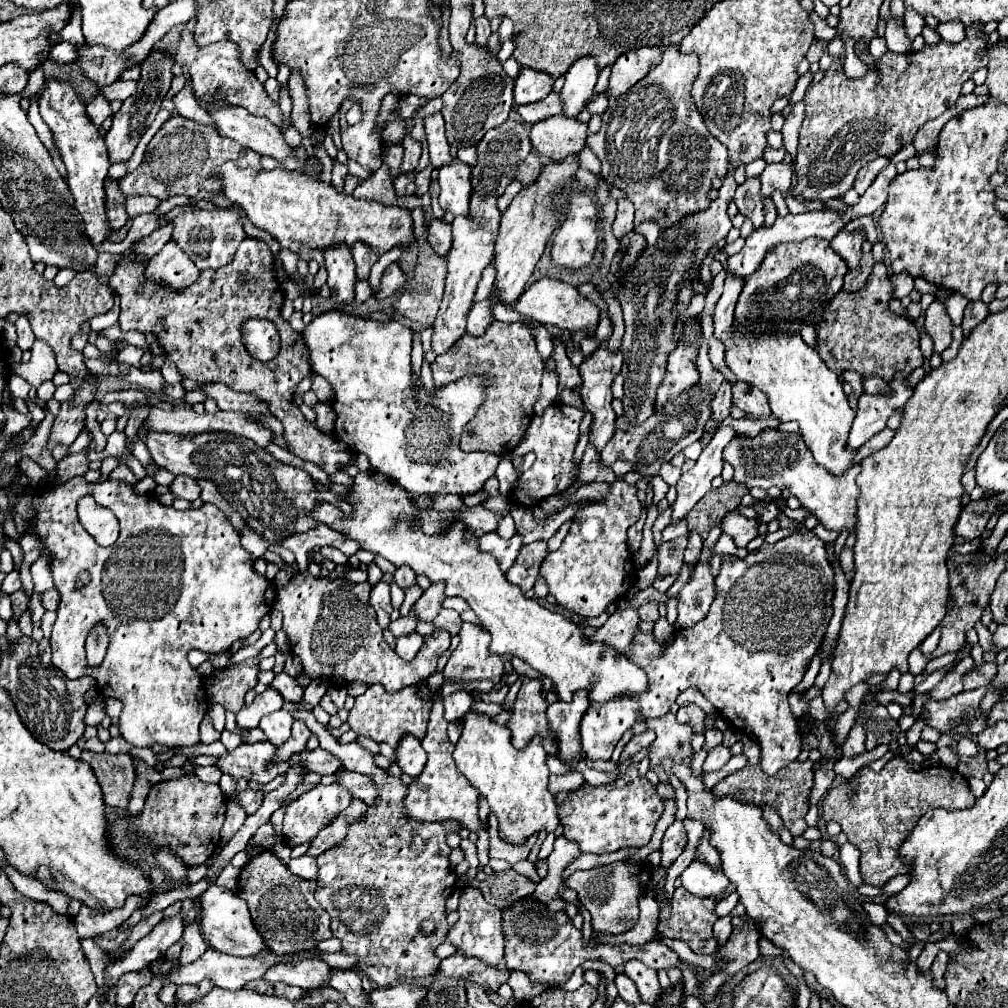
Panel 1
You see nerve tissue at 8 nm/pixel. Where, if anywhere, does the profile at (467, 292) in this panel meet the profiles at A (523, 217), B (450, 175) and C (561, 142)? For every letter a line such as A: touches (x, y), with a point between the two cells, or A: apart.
A: touches (496, 236)
B: touches (469, 200)
C: touches (530, 138)

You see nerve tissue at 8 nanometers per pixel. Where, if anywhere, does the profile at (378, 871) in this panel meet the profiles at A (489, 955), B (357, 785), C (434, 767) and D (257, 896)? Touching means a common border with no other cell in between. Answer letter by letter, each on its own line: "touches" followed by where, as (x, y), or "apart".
A: touches (448, 932)
B: touches (368, 777)
C: touches (419, 820)
D: touches (322, 908)

